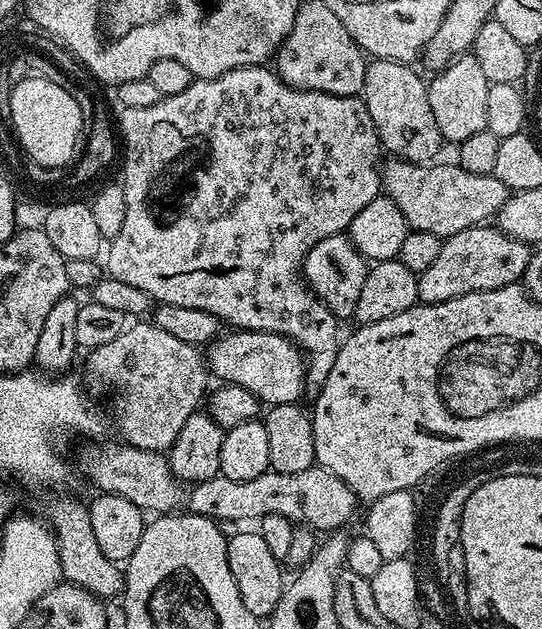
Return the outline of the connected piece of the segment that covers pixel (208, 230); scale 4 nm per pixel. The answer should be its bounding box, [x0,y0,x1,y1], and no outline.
[106,65,382,395]

